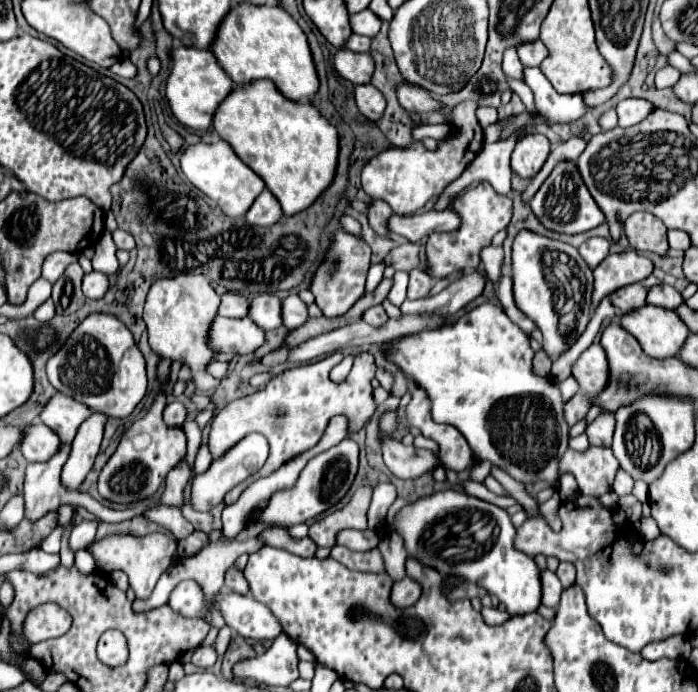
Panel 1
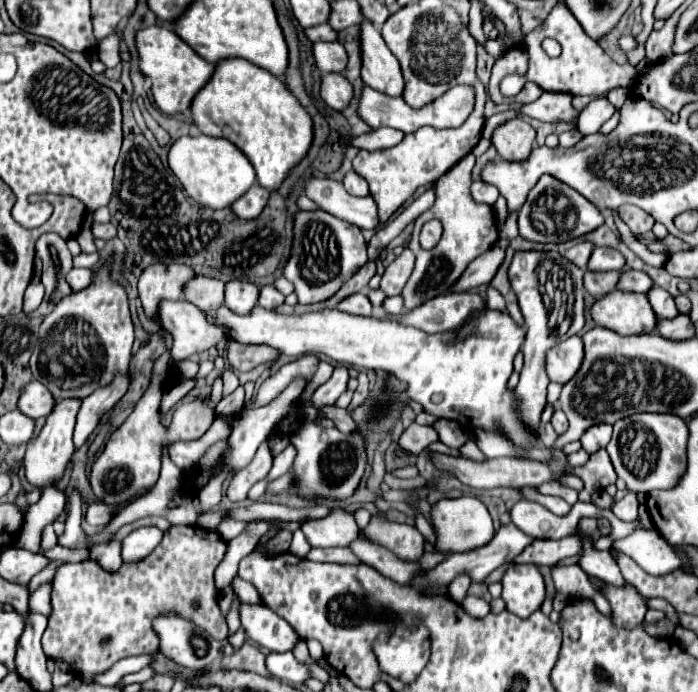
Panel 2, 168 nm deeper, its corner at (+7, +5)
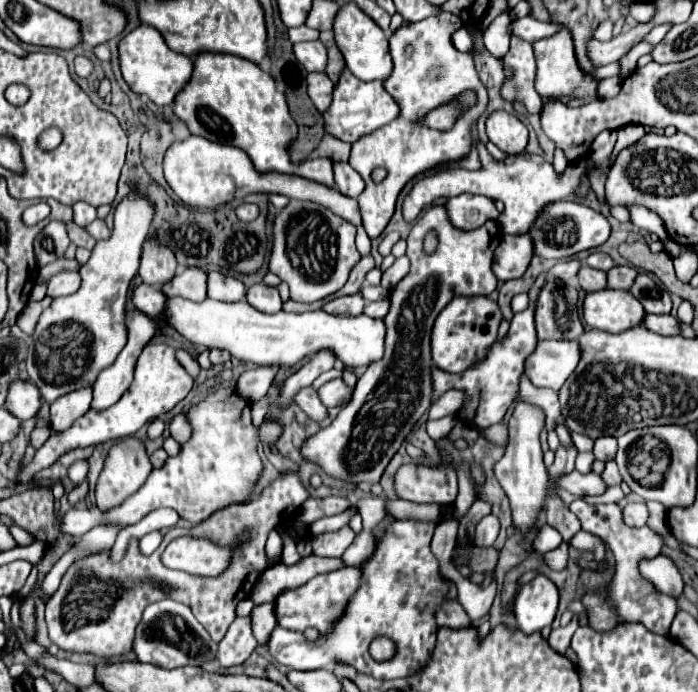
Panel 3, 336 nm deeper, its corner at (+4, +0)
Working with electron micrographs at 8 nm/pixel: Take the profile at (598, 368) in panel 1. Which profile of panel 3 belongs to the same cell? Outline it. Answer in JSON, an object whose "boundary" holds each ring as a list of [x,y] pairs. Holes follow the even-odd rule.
{"boundary":[[[537,341],[535,351],[525,359],[527,377],[535,387],[559,391],[565,379],[575,371],[581,351],[577,341]]]}

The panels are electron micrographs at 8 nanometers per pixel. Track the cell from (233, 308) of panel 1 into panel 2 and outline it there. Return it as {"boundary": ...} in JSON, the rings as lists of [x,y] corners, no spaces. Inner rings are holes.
{"boundary":[[[196,276],[192,282],[188,282],[186,300],[196,304],[200,310],[216,310],[216,306],[224,306],[224,282]]]}

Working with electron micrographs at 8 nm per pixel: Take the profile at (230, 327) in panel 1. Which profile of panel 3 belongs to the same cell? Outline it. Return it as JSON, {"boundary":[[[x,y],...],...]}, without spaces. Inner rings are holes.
{"boundary":[[[139,283],[133,287],[133,293],[131,293],[131,301],[133,305],[147,313],[147,315],[159,315],[163,311],[163,305],[165,305],[165,295],[159,291],[159,287],[151,287],[151,285],[145,285],[145,283]]]}

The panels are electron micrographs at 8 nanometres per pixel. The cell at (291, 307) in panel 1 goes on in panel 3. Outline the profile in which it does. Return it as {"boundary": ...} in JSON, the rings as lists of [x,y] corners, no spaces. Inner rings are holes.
{"boundary":[[[255,283],[247,289],[247,295],[245,295],[247,303],[251,307],[255,307],[257,311],[263,311],[263,313],[277,313],[283,305],[279,293],[275,287],[269,287],[265,283]]]}

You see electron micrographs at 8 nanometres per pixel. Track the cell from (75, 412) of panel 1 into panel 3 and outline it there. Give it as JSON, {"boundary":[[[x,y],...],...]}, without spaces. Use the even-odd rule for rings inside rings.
{"boundary":[[[17,379],[15,383],[11,383],[9,391],[7,391],[7,405],[5,409],[15,415],[17,419],[29,419],[35,417],[39,411],[39,389],[31,383],[31,381],[21,381]]]}

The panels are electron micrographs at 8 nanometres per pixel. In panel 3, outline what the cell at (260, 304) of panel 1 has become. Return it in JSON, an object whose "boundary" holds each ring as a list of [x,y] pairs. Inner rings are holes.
{"boundary":[[[217,271],[207,273],[207,297],[209,299],[233,303],[233,301],[245,299],[245,291],[247,291],[245,285],[235,277],[227,277]]]}

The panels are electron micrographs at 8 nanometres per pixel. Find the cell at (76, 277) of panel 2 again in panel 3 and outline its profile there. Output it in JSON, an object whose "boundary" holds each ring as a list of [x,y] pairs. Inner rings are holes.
{"boundary":[[[61,271],[57,275],[53,275],[53,279],[49,279],[47,283],[47,295],[49,297],[61,297],[61,295],[71,295],[79,289],[81,277],[77,271]]]}

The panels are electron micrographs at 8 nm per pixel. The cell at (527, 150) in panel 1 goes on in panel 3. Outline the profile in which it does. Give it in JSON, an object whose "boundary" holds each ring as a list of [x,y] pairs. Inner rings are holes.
{"boundary":[[[505,109],[493,111],[487,117],[487,137],[507,155],[517,155],[525,151],[527,145],[527,127]]]}

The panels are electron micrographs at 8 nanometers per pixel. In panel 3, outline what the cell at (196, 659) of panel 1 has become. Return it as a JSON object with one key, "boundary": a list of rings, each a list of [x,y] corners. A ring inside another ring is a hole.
{"boundary":[[[163,599],[163,601],[151,603],[143,611],[139,627],[135,629],[133,653],[139,663],[149,663],[165,669],[177,669],[185,665],[209,667],[215,661],[217,643],[211,641],[209,633],[197,623],[197,619],[193,617],[187,605],[173,599]]]}

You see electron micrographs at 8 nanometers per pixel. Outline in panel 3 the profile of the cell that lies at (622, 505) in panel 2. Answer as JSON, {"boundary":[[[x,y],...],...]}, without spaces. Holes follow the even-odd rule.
{"boundary":[[[631,503],[623,511],[623,519],[629,527],[641,527],[647,521],[647,507],[643,503]]]}

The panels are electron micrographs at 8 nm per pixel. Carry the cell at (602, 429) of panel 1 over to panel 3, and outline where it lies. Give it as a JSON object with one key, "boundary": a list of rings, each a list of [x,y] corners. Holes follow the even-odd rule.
{"boundary":[[[599,437],[595,441],[595,449],[593,449],[595,457],[599,461],[611,461],[615,459],[615,453],[617,453],[617,439],[615,437]]]}

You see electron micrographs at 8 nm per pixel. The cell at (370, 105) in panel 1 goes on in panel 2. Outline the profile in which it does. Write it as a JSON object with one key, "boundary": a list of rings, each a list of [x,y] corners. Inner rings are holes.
{"boundary":[[[326,74],[322,76],[320,94],[330,108],[344,110],[354,100],[354,86],[348,84],[344,74]]]}

